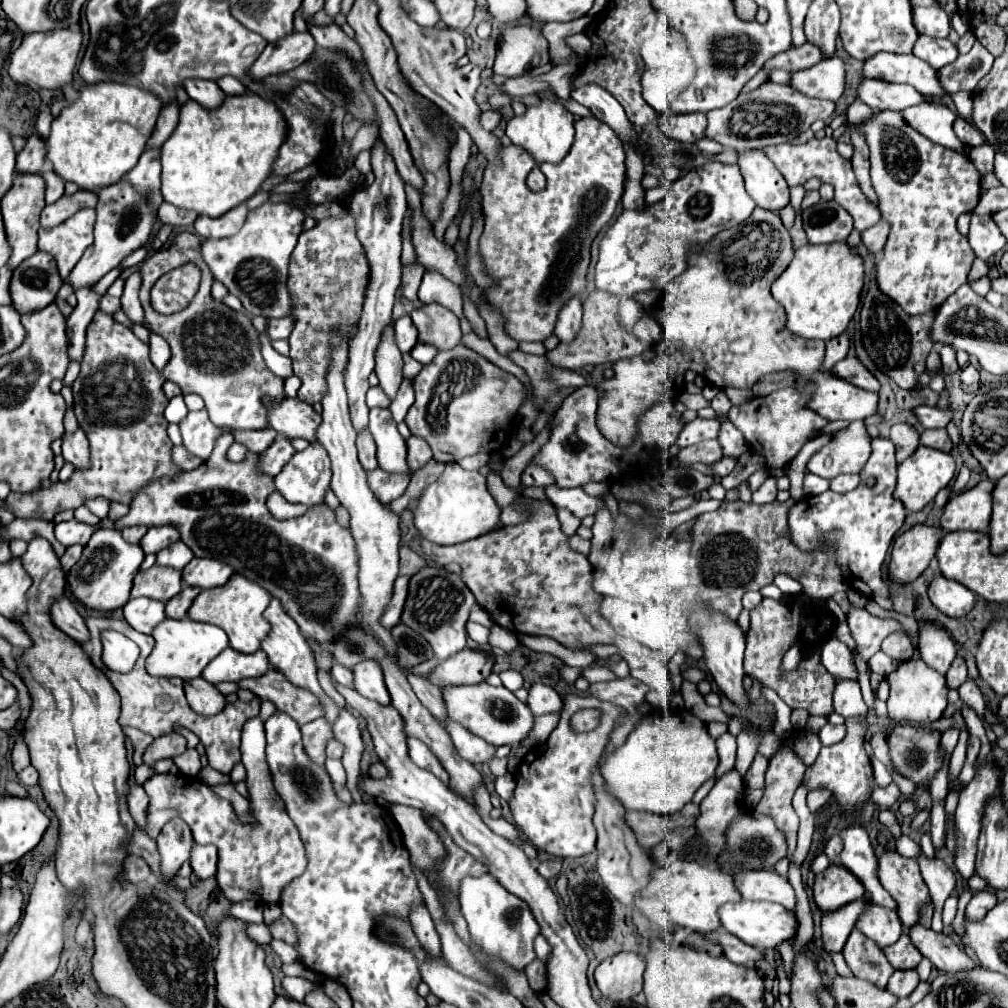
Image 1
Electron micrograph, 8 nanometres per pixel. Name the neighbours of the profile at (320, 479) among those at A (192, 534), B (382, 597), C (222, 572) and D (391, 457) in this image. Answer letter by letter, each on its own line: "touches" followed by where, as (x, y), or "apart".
A: touches (316, 506)
B: touches (330, 462)
C: apart
D: apart

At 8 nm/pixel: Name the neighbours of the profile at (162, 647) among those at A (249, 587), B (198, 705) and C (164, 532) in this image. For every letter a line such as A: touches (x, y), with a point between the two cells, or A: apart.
A: touches (211, 624)
B: touches (192, 678)
C: apart

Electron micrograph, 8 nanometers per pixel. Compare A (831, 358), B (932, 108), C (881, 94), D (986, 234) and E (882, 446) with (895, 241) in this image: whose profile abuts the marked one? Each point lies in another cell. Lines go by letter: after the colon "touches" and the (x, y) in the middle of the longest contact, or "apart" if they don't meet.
A: apart
B: touches (929, 138)
C: touches (888, 109)
D: touches (971, 247)
E: apart

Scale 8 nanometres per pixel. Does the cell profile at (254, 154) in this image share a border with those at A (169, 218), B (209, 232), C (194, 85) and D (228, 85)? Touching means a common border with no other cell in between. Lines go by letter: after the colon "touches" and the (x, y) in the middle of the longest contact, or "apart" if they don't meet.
A: touches (180, 208)
B: touches (222, 214)
C: touches (206, 106)
D: touches (237, 94)

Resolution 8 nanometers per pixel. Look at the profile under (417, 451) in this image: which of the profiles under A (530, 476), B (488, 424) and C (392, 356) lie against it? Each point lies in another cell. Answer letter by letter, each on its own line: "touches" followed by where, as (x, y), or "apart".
A: apart
B: touches (426, 441)
C: apart

